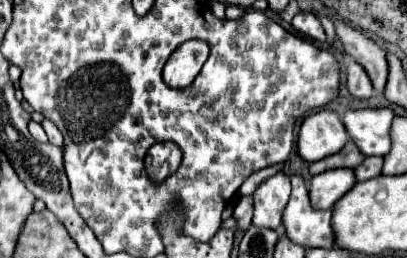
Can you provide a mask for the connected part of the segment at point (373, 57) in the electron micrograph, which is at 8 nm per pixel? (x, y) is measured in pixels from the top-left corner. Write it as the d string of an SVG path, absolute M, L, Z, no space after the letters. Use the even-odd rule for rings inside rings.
M331 18L331 22L335 24L335 32L345 48L345 54L349 54L357 64L361 64L369 74L373 84L373 94L383 94L383 88L387 82L385 50L363 30L353 28L339 18Z

